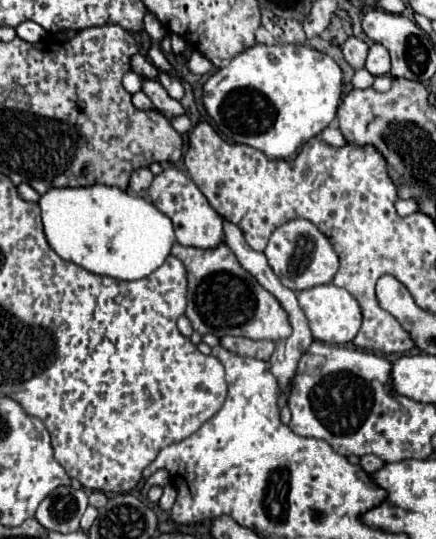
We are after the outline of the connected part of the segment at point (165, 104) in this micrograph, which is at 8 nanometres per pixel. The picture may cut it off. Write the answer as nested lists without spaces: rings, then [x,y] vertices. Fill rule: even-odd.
[[[142,78],[142,92],[148,94],[148,98],[154,102],[156,110],[160,110],[166,118],[184,114],[182,104],[180,104],[178,100],[172,100],[172,98],[168,96],[168,92],[162,88],[162,84],[158,84],[156,80],[152,80],[152,78]]]

